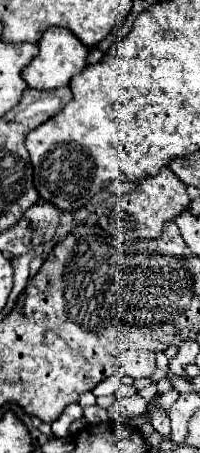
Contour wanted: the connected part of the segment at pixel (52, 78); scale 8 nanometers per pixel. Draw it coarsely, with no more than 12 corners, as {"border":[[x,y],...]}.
{"border":[[48,27],[22,71],[28,87],[68,85],[88,47],[66,27]]}

